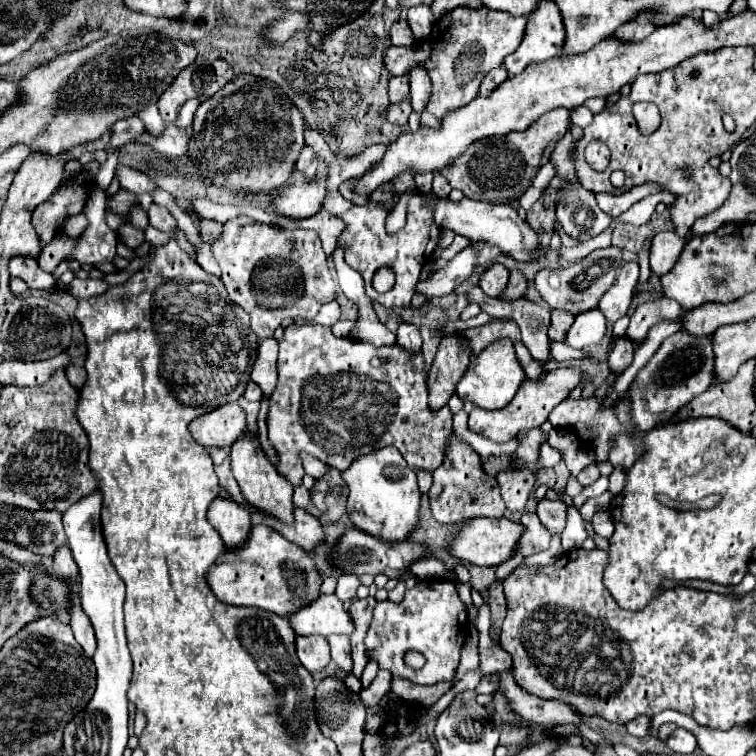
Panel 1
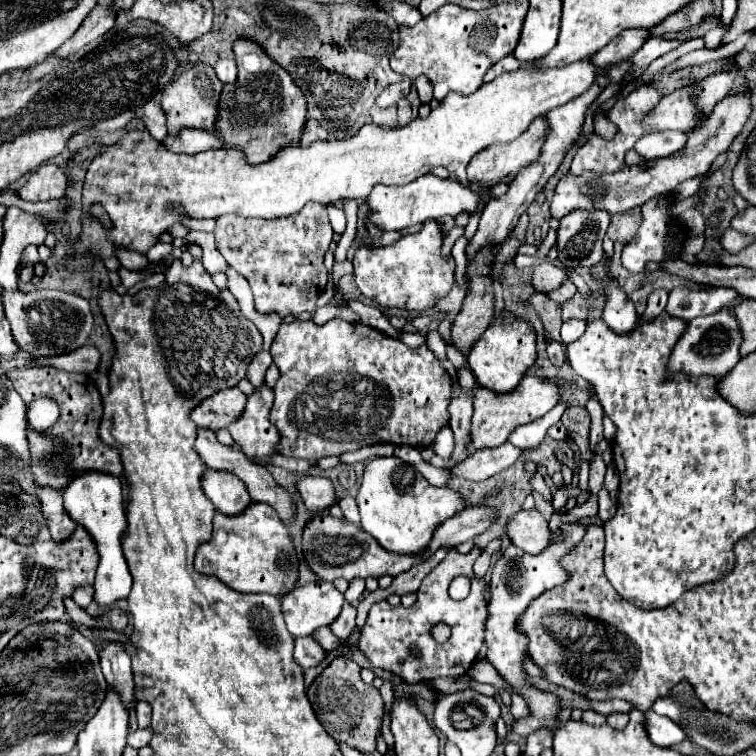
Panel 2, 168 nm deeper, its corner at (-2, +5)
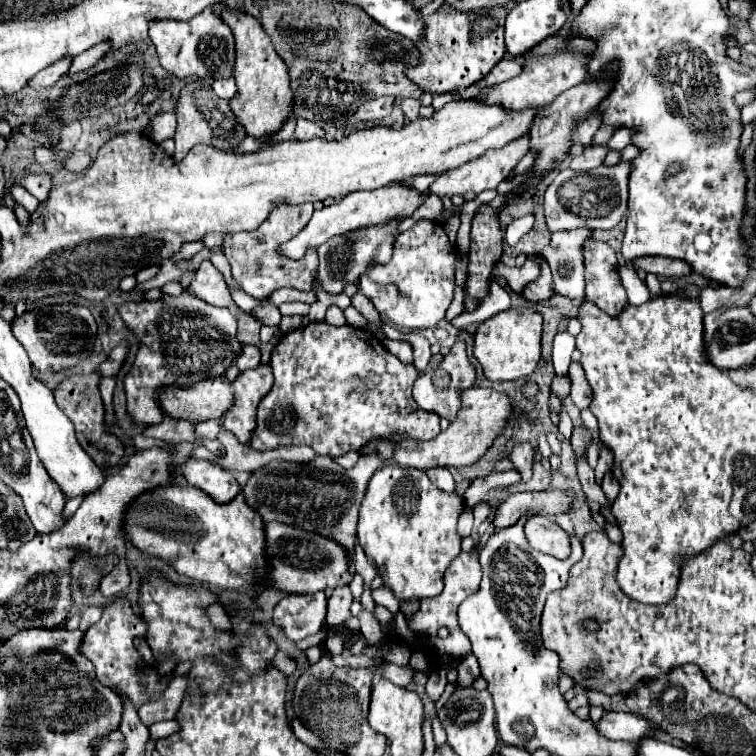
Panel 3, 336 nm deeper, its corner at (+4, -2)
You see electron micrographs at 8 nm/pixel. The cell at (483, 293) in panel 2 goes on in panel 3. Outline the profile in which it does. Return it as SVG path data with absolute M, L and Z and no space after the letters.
M481 205L471 225L471 251L469 251L469 277L467 291L475 299L483 301L489 293L491 269L503 253L503 231L497 219L497 211L489 205Z

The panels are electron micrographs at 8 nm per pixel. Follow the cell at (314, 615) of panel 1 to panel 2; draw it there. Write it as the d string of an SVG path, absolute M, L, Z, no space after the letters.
M327 580L295 588L281 600L287 630L293 636L309 636L321 626L331 626L343 608L343 594Z

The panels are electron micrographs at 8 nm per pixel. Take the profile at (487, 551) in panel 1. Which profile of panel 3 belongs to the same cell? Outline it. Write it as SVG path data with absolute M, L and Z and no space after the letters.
M529 517L525 523L525 535L533 549L567 559L571 555L571 537L565 533L553 517Z

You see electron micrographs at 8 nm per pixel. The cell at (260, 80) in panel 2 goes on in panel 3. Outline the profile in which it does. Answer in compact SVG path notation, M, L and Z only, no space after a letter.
M221 7L219 11L221 19L233 29L235 45L237 45L237 61L235 61L235 81L237 81L237 97L231 103L233 113L241 121L241 125L247 129L253 137L271 137L281 129L285 119L291 113L293 105L293 93L289 87L289 73L285 61L277 55L269 35L261 27L261 23L231 7Z

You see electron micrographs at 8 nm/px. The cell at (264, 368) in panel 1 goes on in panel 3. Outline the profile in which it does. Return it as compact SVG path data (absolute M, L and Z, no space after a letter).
M275 305L255 307L253 313L263 321L263 325L279 325L279 321L281 321L281 317L283 317Z

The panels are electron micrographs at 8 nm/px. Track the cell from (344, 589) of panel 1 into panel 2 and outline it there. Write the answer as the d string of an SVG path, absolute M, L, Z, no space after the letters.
M353 578L353 580L349 582L347 592L345 592L345 600L347 600L347 602L355 602L357 598L361 598L363 590L365 590L365 580L361 580L361 578Z

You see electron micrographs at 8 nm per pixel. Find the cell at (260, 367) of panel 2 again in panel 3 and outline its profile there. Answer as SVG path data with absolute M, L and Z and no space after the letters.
M245 345L237 355L239 369L253 369L259 365L259 361L261 361L261 351L255 345Z

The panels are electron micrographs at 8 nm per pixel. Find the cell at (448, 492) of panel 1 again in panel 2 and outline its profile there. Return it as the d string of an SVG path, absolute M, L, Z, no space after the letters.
M459 390L459 396L451 400L449 404L449 426L455 434L455 448L451 454L451 464L463 462L469 454L469 428L471 428L471 414L473 414L473 394L465 394Z

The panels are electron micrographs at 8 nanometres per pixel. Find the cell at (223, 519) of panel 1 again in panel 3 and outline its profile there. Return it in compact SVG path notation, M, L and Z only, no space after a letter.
M189 457L181 467L181 475L189 485L203 489L217 503L229 503L239 493L239 483L235 477L211 461Z

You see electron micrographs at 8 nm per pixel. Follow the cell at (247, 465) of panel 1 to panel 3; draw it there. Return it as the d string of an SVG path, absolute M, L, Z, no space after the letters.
M261 363L255 369L241 371L233 381L235 405L223 417L223 427L233 431L241 443L247 443L255 431L255 411L259 401L269 393L273 385L271 365Z

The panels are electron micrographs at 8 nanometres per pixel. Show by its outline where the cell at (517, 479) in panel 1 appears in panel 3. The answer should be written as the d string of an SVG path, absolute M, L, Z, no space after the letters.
M519 443L513 447L511 451L511 461L515 463L517 471L521 473L523 482L527 482L531 479L531 465L533 465L533 447L531 443Z

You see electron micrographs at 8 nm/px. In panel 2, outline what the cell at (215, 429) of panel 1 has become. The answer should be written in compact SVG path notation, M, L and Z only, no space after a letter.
M229 388L223 392L217 392L215 396L203 400L197 408L191 410L191 420L199 428L209 430L221 430L235 422L239 414L243 414L247 396L239 388Z

